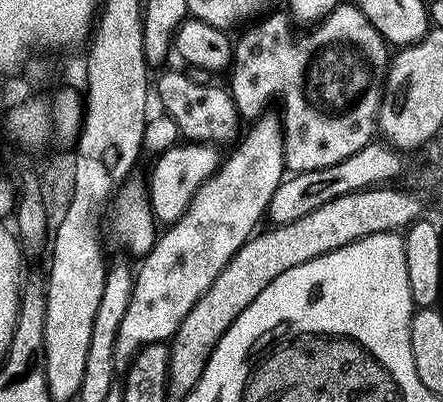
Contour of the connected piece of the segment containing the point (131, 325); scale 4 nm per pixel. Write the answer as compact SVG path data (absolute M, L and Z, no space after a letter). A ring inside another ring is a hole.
M265 114L260 117L251 125L252 130L243 137L244 142L241 144L240 149L236 154L228 161L228 159L221 165L219 172L215 177L208 181L207 184L202 186L202 190L194 198L194 202L190 206L190 210L181 218L175 225L167 229L168 232L159 237L156 241L156 245L153 246L153 250L148 256L145 256L140 265L138 271L135 273L136 285L134 286L134 294L132 295L132 301L130 302L130 310L126 310L126 318L122 322L122 326L118 330L118 338L116 339L116 362L120 366L131 365L134 357L139 353L141 348L149 348L151 344L163 344L171 341L173 336L179 330L179 327L186 321L187 315L194 310L201 298L207 294L212 286L215 284L215 280L226 270L230 261L235 258L240 250L249 242L249 240L257 235L259 224L265 222L266 217L269 215L269 208L271 206L271 200L275 196L275 192L280 188L280 185L286 179L286 161L284 159L284 122L279 115L271 116L271 114Z

